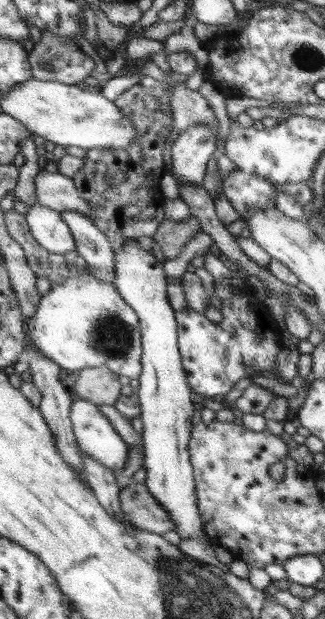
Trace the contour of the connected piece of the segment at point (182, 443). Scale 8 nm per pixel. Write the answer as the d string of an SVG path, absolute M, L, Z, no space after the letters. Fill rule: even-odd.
M128 240L123 246L117 246L115 252L115 288L119 291L122 299L137 313L140 329L142 332L142 371L138 376L139 390L136 391L139 398L143 423L142 432L142 452L144 461L142 466L145 468L145 485L149 494L156 498L162 508L164 508L174 522L174 531L180 538L206 538L204 524L201 520L197 508L197 495L195 492L195 481L188 442L191 438L193 424L194 402L191 401L191 388L186 379L185 369L182 367L182 358L178 349L176 311L171 308L167 298L168 279L163 270L163 264L156 260L156 257L144 246L135 243L135 240Z

